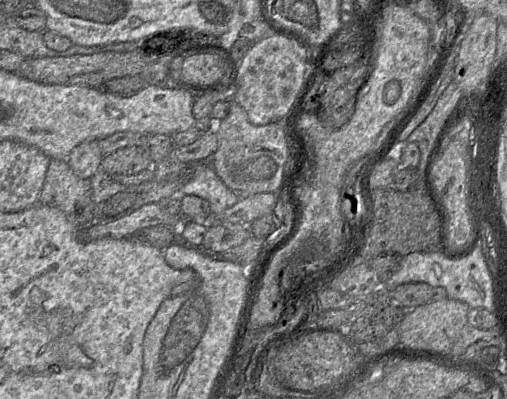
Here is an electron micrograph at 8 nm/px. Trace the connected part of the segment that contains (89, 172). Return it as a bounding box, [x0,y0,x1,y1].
[67,140,103,179]

